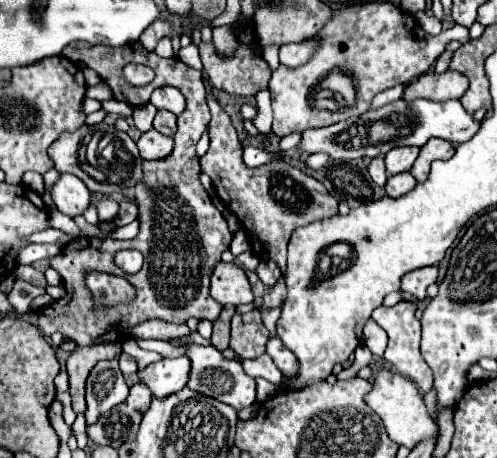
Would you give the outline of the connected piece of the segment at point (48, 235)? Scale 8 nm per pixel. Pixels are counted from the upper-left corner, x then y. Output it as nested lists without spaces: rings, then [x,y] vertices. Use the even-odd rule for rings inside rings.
[[[47,229],[43,233],[33,233],[29,237],[29,241],[33,241],[33,243],[55,243],[55,241],[61,241],[63,245],[69,243],[71,239],[73,239],[73,235],[67,235],[67,233],[59,231],[59,229]]]

